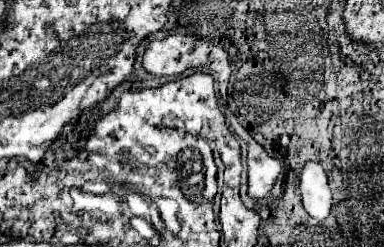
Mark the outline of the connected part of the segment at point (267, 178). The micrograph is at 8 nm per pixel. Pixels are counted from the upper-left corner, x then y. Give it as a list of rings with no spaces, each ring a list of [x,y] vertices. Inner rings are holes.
[[[242,126],[232,128],[248,144],[248,194],[252,198],[264,198],[280,178],[282,164],[276,158],[268,156],[266,150]]]

